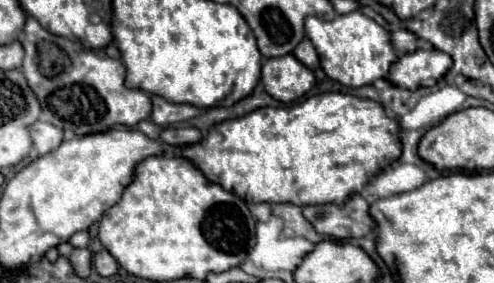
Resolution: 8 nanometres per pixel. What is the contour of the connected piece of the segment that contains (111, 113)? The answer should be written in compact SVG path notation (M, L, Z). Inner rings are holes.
M32 17L26 19L24 31L20 35L20 43L26 49L22 71L24 71L24 77L28 79L28 85L34 91L36 99L40 101L40 107L42 107L40 119L44 119L60 129L70 129L78 137L82 137L82 135L106 131L114 125L132 127L138 121L150 117L150 111L152 111L150 97L144 91L124 87L126 69L124 69L122 61L112 59L112 57L104 55L102 51L80 49L78 41L70 41L70 39L52 35L50 31L42 29L40 23ZM38 41L50 41L50 43L58 45L62 51L66 51L66 55L72 61L72 71L68 73L68 77L44 77L40 73L38 49L36 49Z

